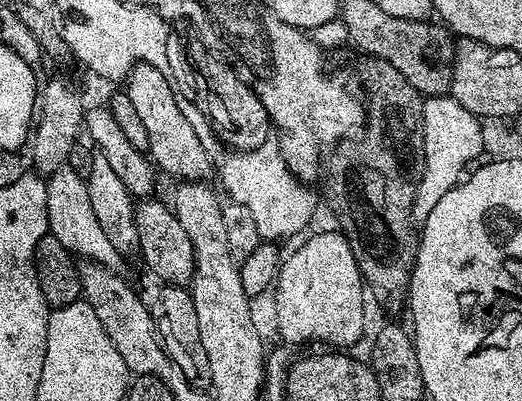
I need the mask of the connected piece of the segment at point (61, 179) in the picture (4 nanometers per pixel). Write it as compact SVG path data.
M69 163L47 177L46 193L48 194L49 235L60 238L60 242L64 242L68 251L79 257L95 260L101 264L117 265L116 262L120 260L120 254L114 249L112 242L108 242L104 230L98 224L98 219L90 203L87 183L82 176L76 174L76 170Z

